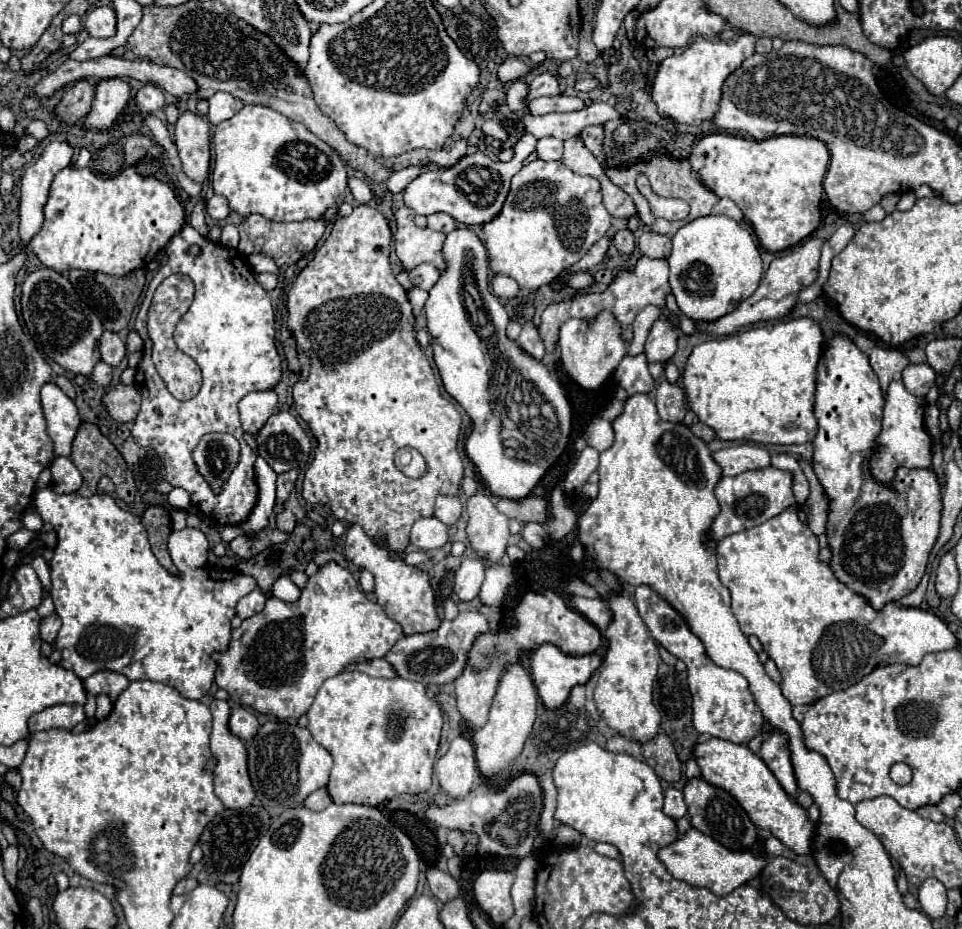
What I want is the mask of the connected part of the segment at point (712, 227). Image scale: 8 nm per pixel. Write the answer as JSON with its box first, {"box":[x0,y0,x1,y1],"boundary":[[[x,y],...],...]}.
{"box":[667,216,763,322],"boundary":[[[703,216],[679,228],[667,262],[671,266],[669,284],[673,296],[681,312],[695,322],[711,322],[729,314],[757,290],[763,276],[761,252],[751,232],[729,216]]]}

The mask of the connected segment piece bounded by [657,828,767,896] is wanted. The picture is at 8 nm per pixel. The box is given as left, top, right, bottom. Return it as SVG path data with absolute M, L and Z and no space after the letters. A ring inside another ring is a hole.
M689 828L675 842L663 846L657 852L657 858L665 864L665 868L677 880L683 880L683 882L687 882L691 886L707 888L717 896L725 896L725 894L733 892L737 886L749 882L767 864L765 856L755 856L751 852L729 852L725 846L717 844L713 838L705 836L703 832L697 832L695 828Z

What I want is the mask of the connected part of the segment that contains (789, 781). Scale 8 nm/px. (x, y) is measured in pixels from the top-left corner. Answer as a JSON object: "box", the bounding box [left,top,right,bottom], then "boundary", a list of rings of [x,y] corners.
{"box":[759,732,797,798],"boundary":[[[773,732],[759,750],[761,760],[769,766],[769,770],[775,774],[783,790],[795,798],[797,796],[797,780],[793,774],[791,754],[789,754],[789,740],[783,732]]]}

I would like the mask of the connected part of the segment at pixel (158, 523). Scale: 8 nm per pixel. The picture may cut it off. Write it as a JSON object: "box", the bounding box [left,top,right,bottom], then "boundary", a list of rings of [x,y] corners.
{"box":[141,506,179,576],"boundary":[[[151,506],[142,515],[141,521],[153,548],[153,554],[157,556],[159,564],[173,576],[179,576],[179,570],[173,566],[171,556],[167,552],[167,538],[171,534],[171,518],[167,510],[161,506]]]}

